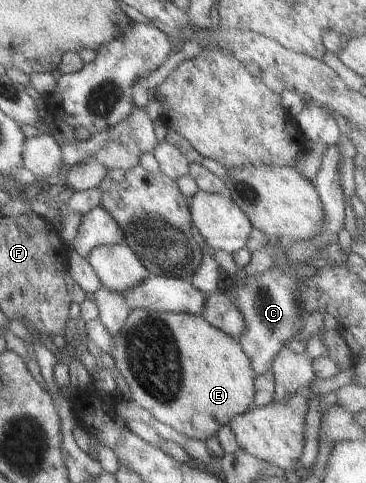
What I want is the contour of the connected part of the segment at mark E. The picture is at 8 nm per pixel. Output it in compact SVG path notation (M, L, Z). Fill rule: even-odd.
M143 309L130 310L123 322L123 326L119 328L119 332L115 334L115 338L112 340L110 355L115 362L115 368L121 373L121 376L125 379L127 388L129 388L130 400L135 405L146 410L154 420L191 439L204 442L209 436L214 436L219 428L225 425L225 422L227 422L231 416L242 414L253 402L255 374L251 369L250 361L243 353L237 339L233 339L231 336L225 334L225 332L221 332L221 330L210 326L199 315Z

